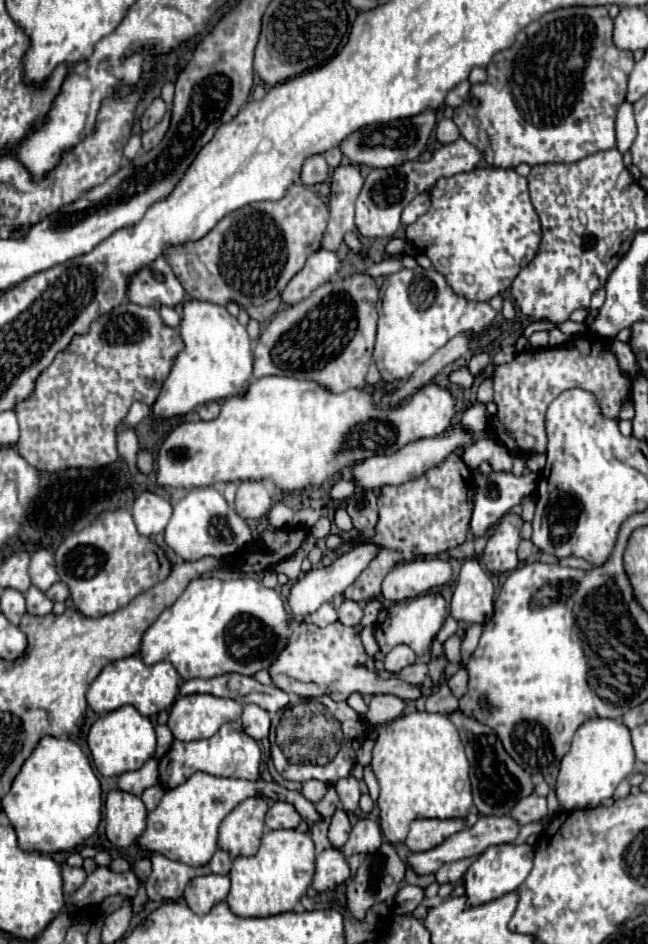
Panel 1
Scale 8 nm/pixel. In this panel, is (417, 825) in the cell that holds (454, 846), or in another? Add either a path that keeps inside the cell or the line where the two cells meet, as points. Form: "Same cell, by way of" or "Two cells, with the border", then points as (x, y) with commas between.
Two cells, with the border (407, 851), (413, 853), (429, 851), (429, 849), (434, 849), (441, 845), (445, 839), (452, 837), (455, 833), (469, 828)

